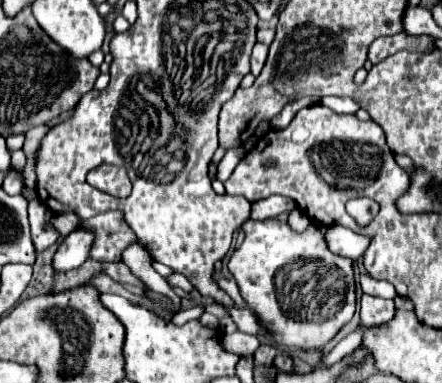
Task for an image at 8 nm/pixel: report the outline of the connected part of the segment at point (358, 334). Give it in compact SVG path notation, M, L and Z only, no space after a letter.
M362 326L356 328L356 330L352 330L342 342L338 342L338 344L328 352L328 356L322 356L320 362L322 362L324 366L332 366L332 364L340 362L346 354L350 354L356 346L360 346L360 342L362 342Z

